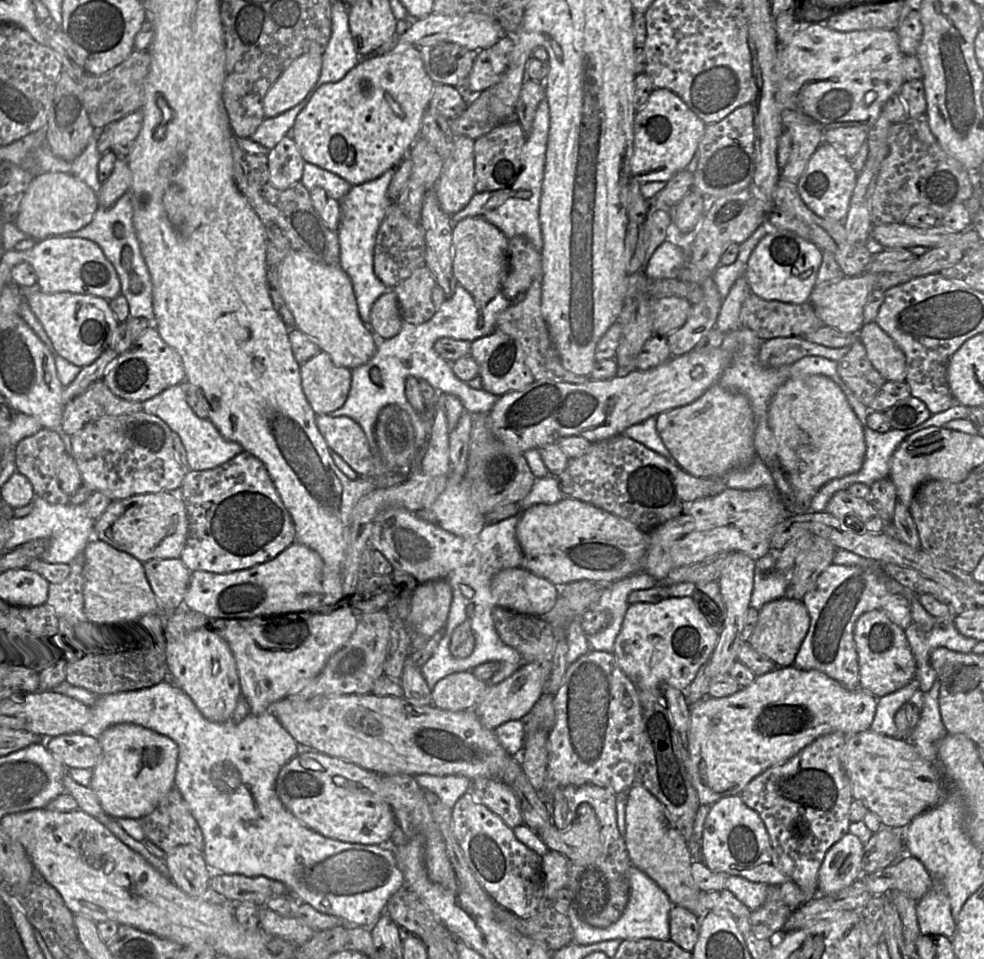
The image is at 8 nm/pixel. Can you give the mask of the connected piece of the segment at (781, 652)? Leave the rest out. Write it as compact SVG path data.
M780 598L766 603L759 611L756 627L747 643L776 666L790 667L793 666L809 625L810 617L802 601Z

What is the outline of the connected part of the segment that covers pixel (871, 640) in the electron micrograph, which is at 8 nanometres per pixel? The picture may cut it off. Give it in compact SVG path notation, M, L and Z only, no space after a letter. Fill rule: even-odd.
M881 609L863 613L853 631L859 664L859 688L876 698L891 694L908 684L916 673L916 663L905 630Z

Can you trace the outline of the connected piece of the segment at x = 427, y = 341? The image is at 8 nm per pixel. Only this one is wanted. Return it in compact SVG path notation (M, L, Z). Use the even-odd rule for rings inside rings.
M458 284L452 297L446 298L443 304L436 309L435 314L430 320L419 325L414 325L402 320L401 329L396 336L385 340L377 340L377 350L373 357L367 363L351 370L351 388L346 402L341 408L331 412L329 416L336 417L338 414L348 414L356 419L357 417L362 417L361 420L365 424L364 428L366 430L373 430L376 413L387 405L384 403L390 400L398 401L406 408L407 412L412 412L410 403L403 395L403 393L405 393L406 378L409 376L417 380L425 380L440 393L456 396L461 401L464 410L469 413L488 414L499 397L483 389L471 388L466 382L460 380L452 370L452 363L443 359L436 353L434 350L434 343L440 338L451 338L472 342L480 337L487 336L495 331L496 320L499 313L511 305L513 305L511 300L507 299L505 295L500 292L489 302L479 307L472 295L463 286Z

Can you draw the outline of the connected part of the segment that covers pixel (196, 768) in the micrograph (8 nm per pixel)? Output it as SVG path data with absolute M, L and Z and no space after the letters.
M170 680L161 681L159 684L146 689L97 696L97 700L91 707L90 711L90 719L80 731L80 733L86 736L97 739L112 725L131 723L164 735L177 744L179 753L176 774L174 777L174 786L181 793L192 816L202 831L204 858L207 866L213 871L213 873L241 874L249 877L265 876L273 880L281 881L287 887L289 895L291 895L297 903L308 903L321 913L340 918L347 926L358 927L373 926L381 914L386 911L391 896L405 886L404 875L398 867L390 847L385 845L348 843L325 837L302 823L283 805L276 793L276 778L281 768L289 760L298 755L299 746L290 732L270 712L267 711L260 715L252 715L251 713L248 713L246 718L241 719L238 722L233 720L227 722L212 722L206 719L199 712L191 699Z

